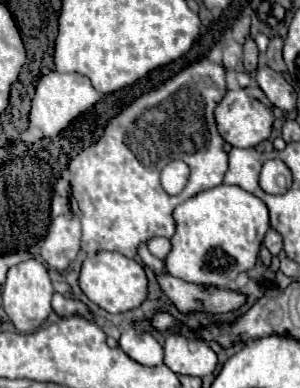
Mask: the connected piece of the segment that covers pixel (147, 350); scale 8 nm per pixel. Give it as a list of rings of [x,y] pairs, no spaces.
[[[126,328],[120,336],[120,348],[142,366],[158,366],[162,364],[162,346],[148,332],[140,332],[136,328]]]

